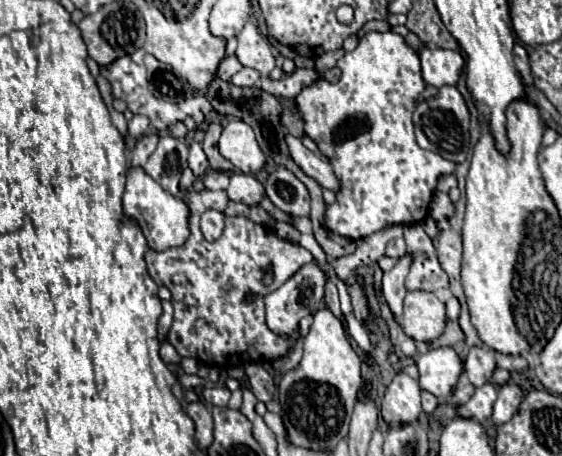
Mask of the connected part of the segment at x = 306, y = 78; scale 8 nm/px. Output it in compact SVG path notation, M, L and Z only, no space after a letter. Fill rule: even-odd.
M295 70L293 76L283 76L279 82L275 82L275 94L277 98L285 98L285 100L293 100L307 84L313 84L317 80L317 72L315 70Z

